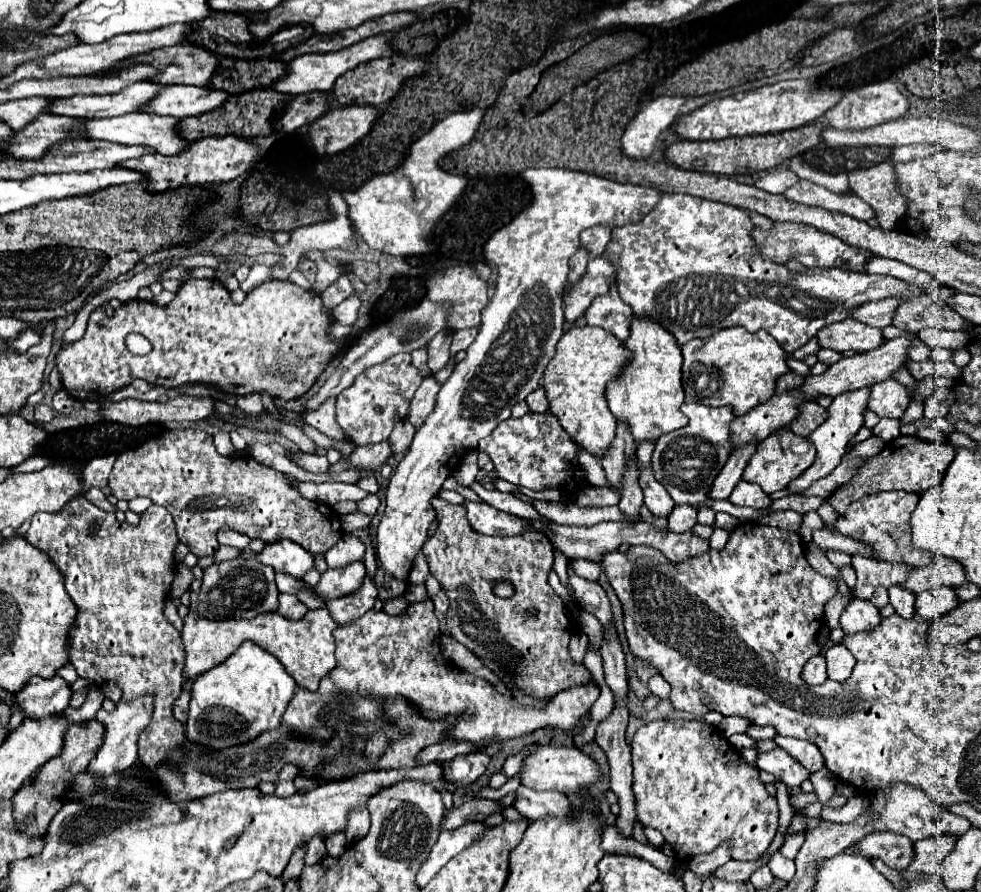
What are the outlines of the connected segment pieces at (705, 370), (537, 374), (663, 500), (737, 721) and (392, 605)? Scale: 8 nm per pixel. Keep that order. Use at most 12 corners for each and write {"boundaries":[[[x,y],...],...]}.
{"boundaries":[[[723,328],[683,350],[685,400],[747,414],[775,394],[785,350]],[[527,168],[483,246],[495,296],[387,486],[385,572],[407,580],[431,498],[539,386],[579,232],[661,192]],[[651,466],[643,468],[639,486],[643,502],[655,516],[675,508]],[[727,716],[717,728],[725,738],[745,732],[747,720]],[[391,598],[383,606],[387,614],[401,614],[407,608],[405,598]]]}

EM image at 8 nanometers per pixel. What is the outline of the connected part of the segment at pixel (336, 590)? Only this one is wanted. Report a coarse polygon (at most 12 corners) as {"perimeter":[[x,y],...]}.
{"perimeter":[[365,564],[329,568],[313,592],[341,598],[361,586]]}

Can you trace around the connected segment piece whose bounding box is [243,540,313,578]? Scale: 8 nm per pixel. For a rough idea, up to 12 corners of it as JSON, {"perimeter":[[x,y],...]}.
{"perimeter":[[291,540],[267,544],[257,558],[273,570],[301,578],[313,554]]}

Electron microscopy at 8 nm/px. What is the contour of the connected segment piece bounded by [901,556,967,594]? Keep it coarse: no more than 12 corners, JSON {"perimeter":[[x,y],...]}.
{"perimeter":[[945,556],[913,570],[901,586],[913,594],[965,584],[963,568]]}

